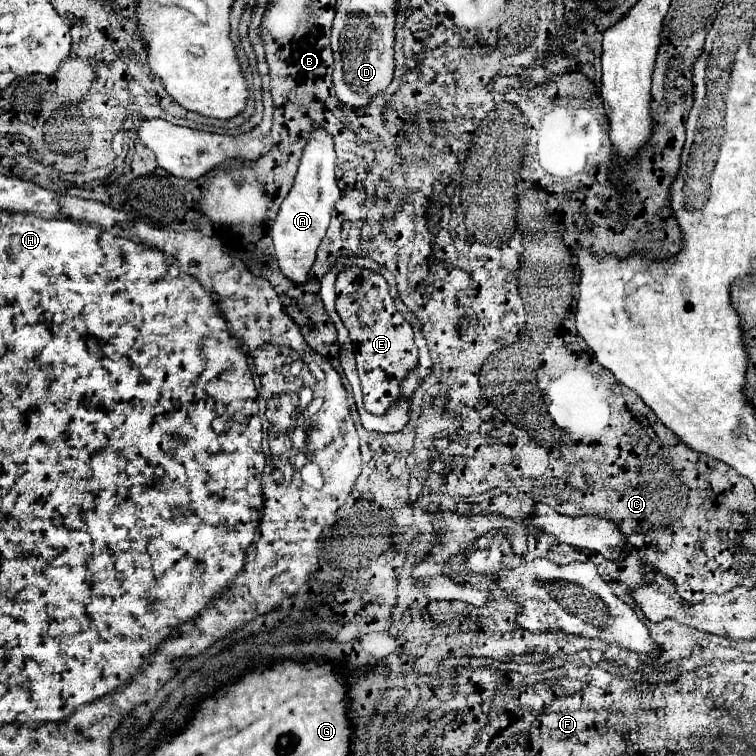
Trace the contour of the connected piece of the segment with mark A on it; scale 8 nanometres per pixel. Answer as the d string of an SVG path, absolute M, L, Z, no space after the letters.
M312 123L308 133L306 147L302 151L300 167L294 179L294 185L288 197L282 201L276 223L272 227L274 251L280 265L280 271L292 279L294 283L304 283L306 275L316 259L316 249L326 235L330 225L330 215L340 199L340 189L336 185L336 153L334 153L334 139L332 135L318 123Z

